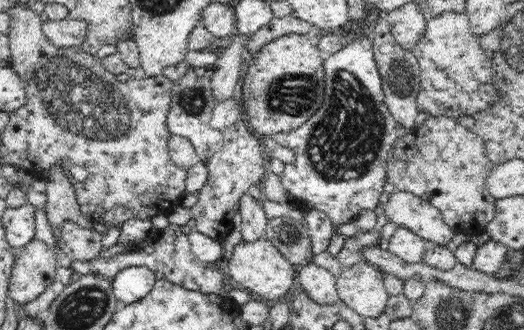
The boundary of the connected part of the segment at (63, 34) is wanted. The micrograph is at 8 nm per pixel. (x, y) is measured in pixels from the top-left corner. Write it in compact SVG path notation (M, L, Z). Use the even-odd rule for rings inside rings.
M80 19L49 20L42 27L49 43L59 48L81 47L89 34L87 21Z

